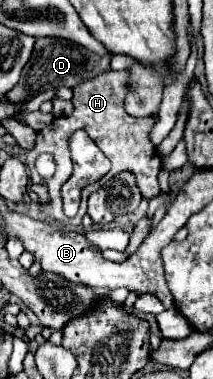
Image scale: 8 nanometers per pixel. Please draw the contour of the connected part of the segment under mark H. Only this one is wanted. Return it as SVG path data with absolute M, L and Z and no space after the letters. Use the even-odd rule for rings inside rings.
M121 70L121 72L105 72L99 74L97 78L83 82L79 86L73 88L73 104L75 110L69 116L59 116L53 118L53 122L49 126L45 126L41 132L37 132L35 138L35 146L27 150L27 168L31 172L31 182L35 184L43 184L47 186L49 192L49 202L41 204L41 212L49 218L53 218L55 222L65 222L63 216L63 208L61 208L61 186L63 186L63 150L67 150L67 138L71 132L85 128L87 134L93 138L93 142L101 148L101 152L111 160L111 172L103 178L111 178L113 174L121 172L121 170L131 170L137 178L137 186L141 188L143 198L155 198L159 194L159 182L157 182L157 174L161 170L161 158L159 152L155 148L155 144L149 138L149 132L155 124L153 118L133 118L125 112L123 108L123 100L125 100L125 92L129 92L129 72ZM43 152L49 152L55 158L57 170L55 176L49 180L43 180L37 170L35 170L35 158Z

